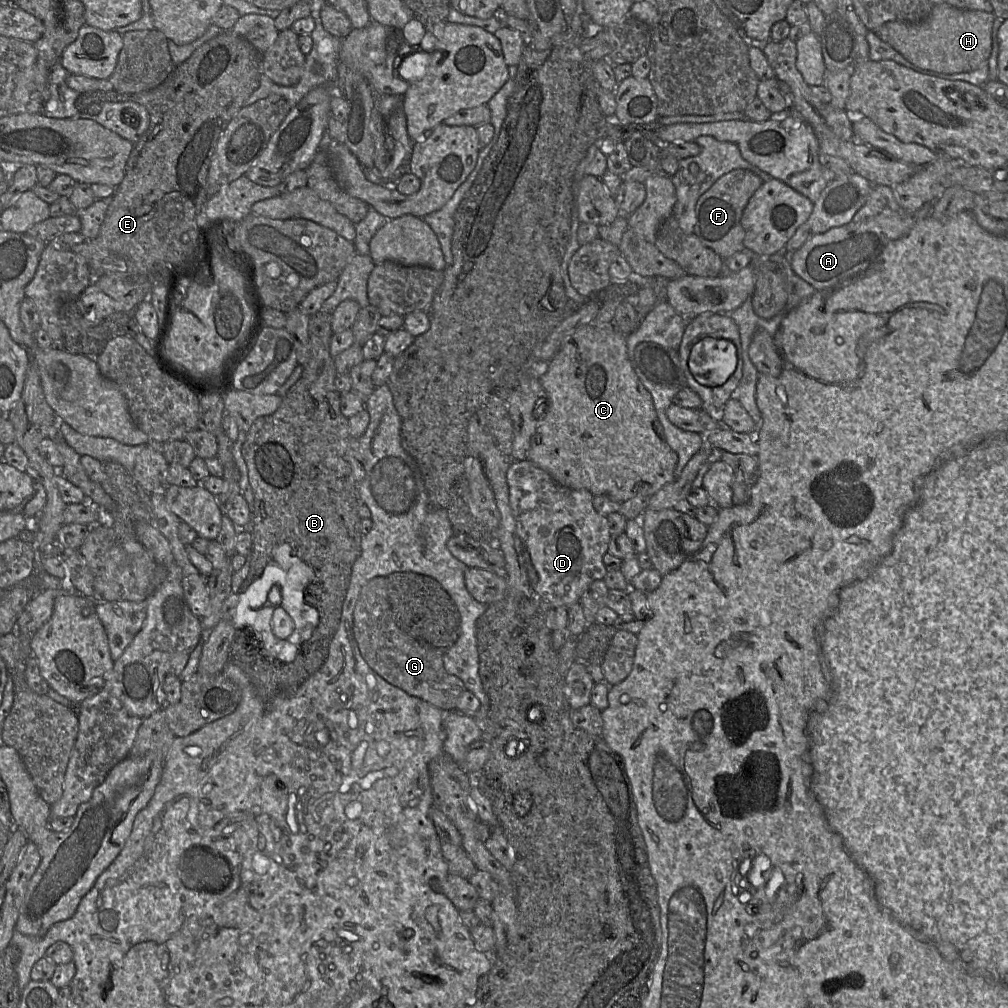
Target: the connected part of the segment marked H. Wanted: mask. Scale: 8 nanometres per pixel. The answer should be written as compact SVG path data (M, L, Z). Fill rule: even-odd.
M940 3L918 23L890 21L878 27L874 33L916 66L943 74L956 74L975 71L988 63L995 19L993 13Z

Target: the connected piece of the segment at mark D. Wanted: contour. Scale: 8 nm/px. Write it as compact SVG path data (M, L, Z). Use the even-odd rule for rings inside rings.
M528 459L523 461L514 461L507 471L506 478L509 487L509 503L516 522L516 532L526 545L530 554L531 563L537 573L537 582L532 586L534 593L554 606L568 607L572 604L579 603L581 596L593 581L604 580L607 568L603 562L603 557L608 552L608 546L612 535L610 525L606 517L599 514L593 506L592 493L585 489L572 489L560 485L547 472L534 465Z

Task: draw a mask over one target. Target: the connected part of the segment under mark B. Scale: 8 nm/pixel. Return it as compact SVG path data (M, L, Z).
M320 310L310 316L308 333L309 359L302 366L301 377L285 393L280 407L272 415L261 416L254 421L242 445L242 454L247 464L249 482L254 494L254 512L250 571L241 586L240 593L262 576L273 550L286 543L291 546L294 555L310 565L314 571L314 579L304 590L304 600L319 613L319 622L311 637L301 644L292 662L269 659L252 630L245 633L243 629L236 629L230 647L230 660L244 671L259 694L267 698L293 693L327 660L331 641L341 622L352 568L361 554L361 539L364 536L359 532L361 518L358 514L360 499L358 488L360 485L356 485L351 466L346 460L350 439L349 421L341 413L340 393L336 390L334 382L337 373L330 354L330 339L333 334L331 314Z

